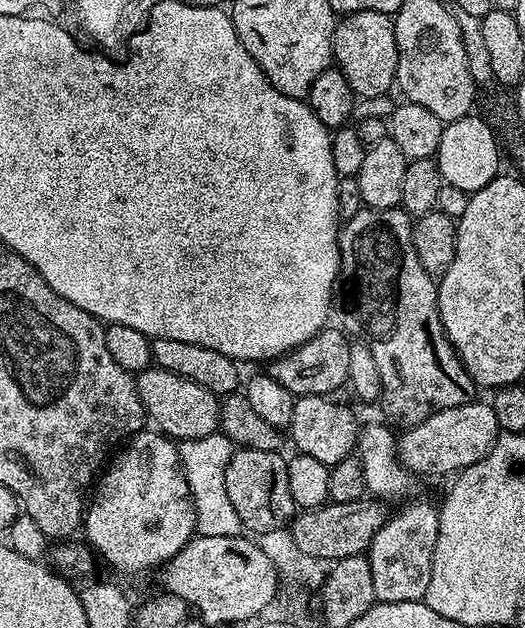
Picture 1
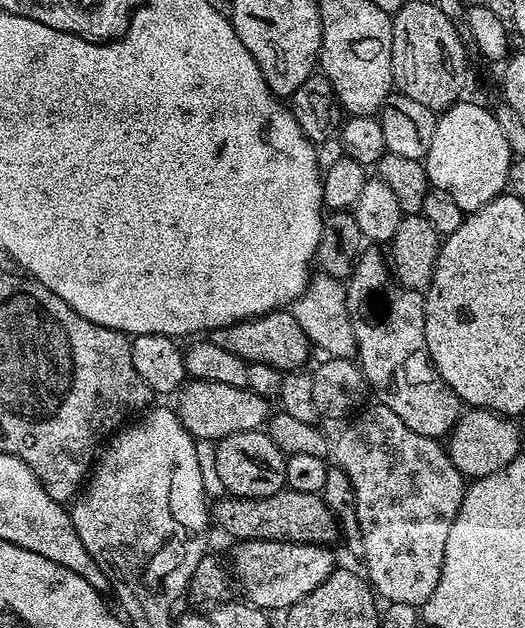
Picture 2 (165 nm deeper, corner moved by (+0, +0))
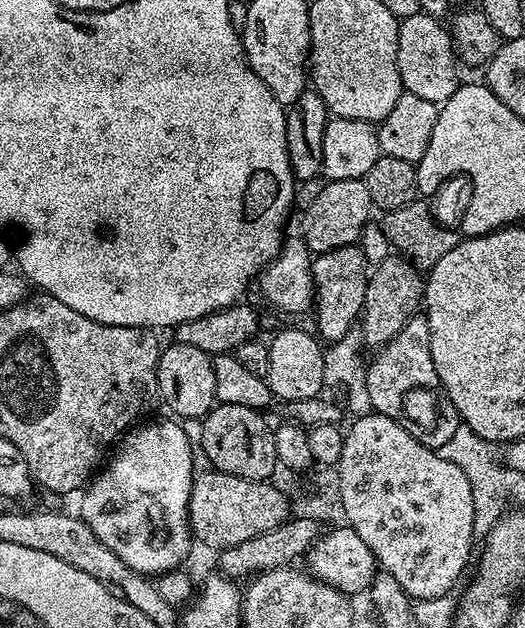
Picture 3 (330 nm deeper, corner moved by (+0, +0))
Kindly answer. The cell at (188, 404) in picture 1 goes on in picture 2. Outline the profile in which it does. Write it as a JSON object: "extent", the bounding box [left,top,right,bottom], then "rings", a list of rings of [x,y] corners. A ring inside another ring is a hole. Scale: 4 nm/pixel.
{"extent":[174,379,270,442],"rings":[[[189,379],[180,389],[178,399],[180,401],[174,404],[174,411],[180,417],[182,426],[197,441],[218,442],[230,434],[261,431],[270,415],[269,397],[260,396],[248,388],[225,386],[222,382]]]}

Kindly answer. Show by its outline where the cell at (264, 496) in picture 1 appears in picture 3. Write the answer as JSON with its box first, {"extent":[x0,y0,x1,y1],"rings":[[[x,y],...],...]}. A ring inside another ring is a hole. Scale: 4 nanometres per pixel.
{"extent":[201,403,278,482],"rings":[[[217,403],[207,416],[201,419],[202,447],[206,450],[211,467],[218,472],[234,474],[238,478],[247,480],[262,480],[265,482],[273,479],[272,475],[278,472],[278,461],[274,450],[274,428],[264,421],[263,411],[250,406],[230,406],[229,404]]]}

